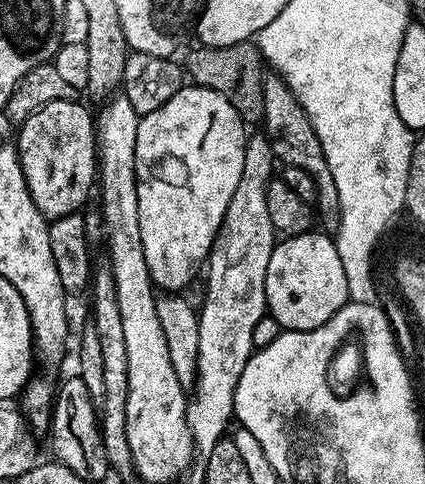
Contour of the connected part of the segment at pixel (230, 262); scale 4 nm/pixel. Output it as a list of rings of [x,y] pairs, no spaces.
[[[252,134],[247,140],[241,180],[208,254],[205,299],[198,312],[201,340],[197,346],[197,375],[187,403],[191,440],[203,455],[211,453],[215,444],[224,440],[226,433],[223,432],[227,424],[232,424],[235,388],[255,350],[253,330],[268,314],[265,278],[269,258],[277,244],[277,234],[266,206],[265,193],[275,175],[273,167],[275,160],[266,136]]]

